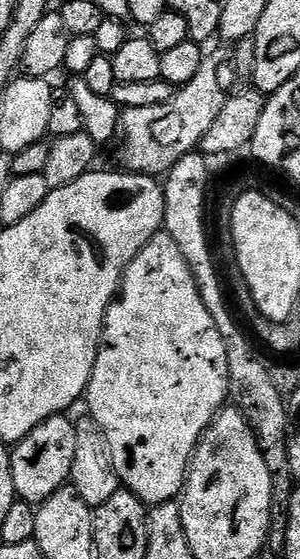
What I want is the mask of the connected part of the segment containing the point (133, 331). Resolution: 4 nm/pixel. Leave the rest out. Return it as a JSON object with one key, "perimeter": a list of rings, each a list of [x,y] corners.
{"perimeter":[[[165,231],[159,232],[158,236],[152,238],[140,250],[136,259],[132,259],[132,263],[126,269],[126,274],[122,277],[120,292],[110,304],[110,309],[106,313],[106,321],[102,325],[102,341],[98,344],[96,367],[92,371],[92,379],[84,394],[84,405],[90,408],[87,409],[89,416],[94,418],[108,443],[110,462],[114,464],[114,471],[118,474],[119,482],[150,507],[175,500],[181,494],[182,486],[186,484],[186,470],[190,467],[190,460],[198,441],[212,423],[214,416],[227,404],[229,397],[228,355],[224,347],[224,339],[220,335],[212,315],[208,315],[208,307],[204,307],[204,299],[200,299],[198,284],[184,259],[184,255],[180,255],[180,247],[176,247],[176,243]]]}

